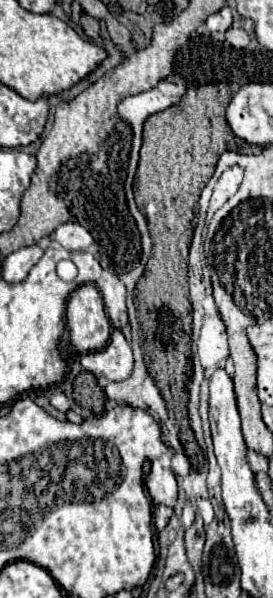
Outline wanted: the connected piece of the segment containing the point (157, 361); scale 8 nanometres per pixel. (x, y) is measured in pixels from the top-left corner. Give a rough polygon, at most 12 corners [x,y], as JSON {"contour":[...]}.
{"contour":[[227,83],[143,123],[133,193],[153,239],[135,287],[147,371],[193,467],[187,257],[215,159],[243,153]]}

